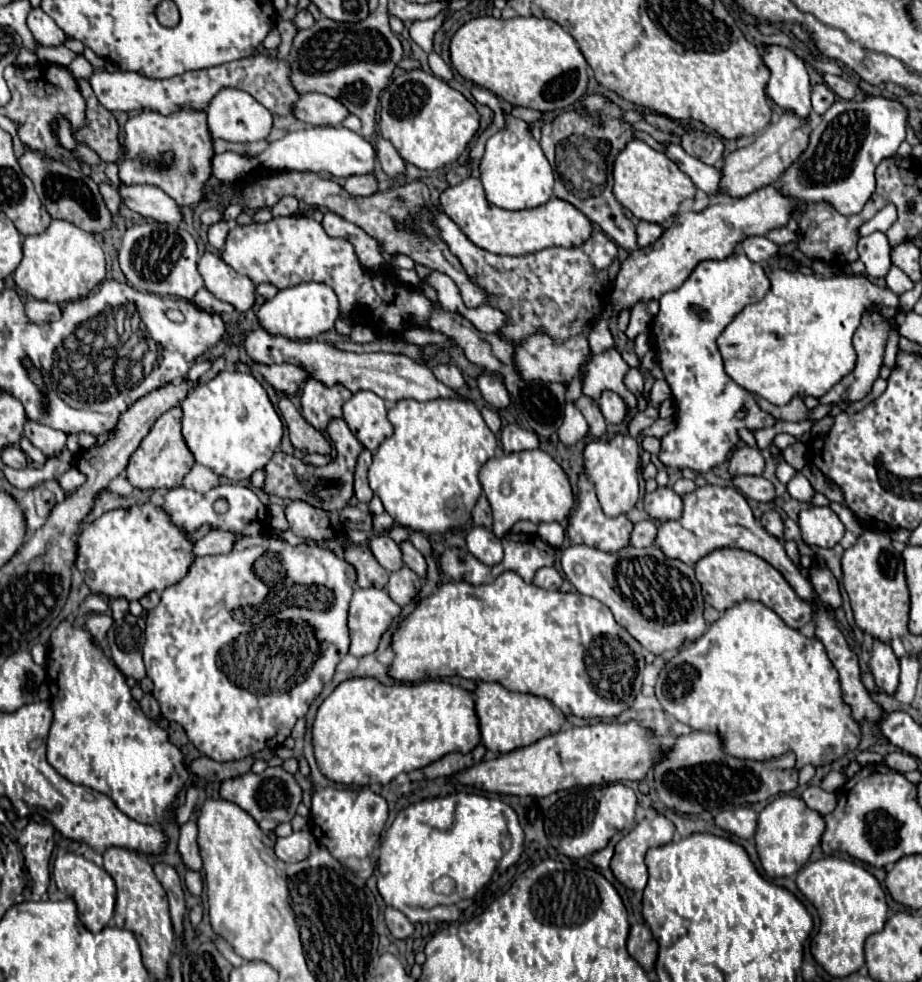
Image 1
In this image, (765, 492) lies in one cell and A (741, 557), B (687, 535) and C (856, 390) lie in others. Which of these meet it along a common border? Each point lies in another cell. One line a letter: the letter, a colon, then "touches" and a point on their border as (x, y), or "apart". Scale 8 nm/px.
A: apart
B: touches (741, 492)
C: apart

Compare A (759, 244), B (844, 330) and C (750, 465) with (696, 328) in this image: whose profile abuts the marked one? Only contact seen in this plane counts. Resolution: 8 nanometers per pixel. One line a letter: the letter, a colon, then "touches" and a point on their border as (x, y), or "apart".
A: touches (747, 257)
B: touches (725, 329)
C: touches (733, 451)

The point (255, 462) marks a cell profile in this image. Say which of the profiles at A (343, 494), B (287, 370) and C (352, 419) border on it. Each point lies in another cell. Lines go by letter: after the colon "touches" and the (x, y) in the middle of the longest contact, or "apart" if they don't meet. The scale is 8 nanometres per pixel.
A: touches (269, 459)
B: touches (245, 372)
C: apart

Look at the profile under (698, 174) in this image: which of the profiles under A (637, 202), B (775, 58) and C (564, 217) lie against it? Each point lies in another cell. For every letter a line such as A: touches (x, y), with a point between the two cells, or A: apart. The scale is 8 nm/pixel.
A: touches (680, 169)
B: apart
C: apart

